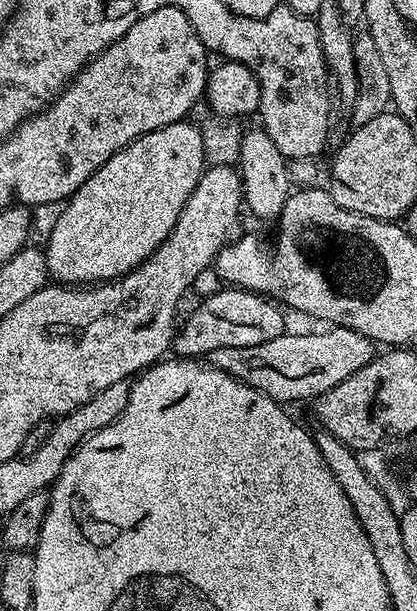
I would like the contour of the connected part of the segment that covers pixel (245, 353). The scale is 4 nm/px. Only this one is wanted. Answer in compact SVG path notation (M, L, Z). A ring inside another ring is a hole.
M332 326L320 328L317 334L292 334L285 332L282 336L274 336L274 340L266 340L266 344L250 344L246 348L218 348L206 356L209 366L226 372L226 376L234 376L242 384L270 396L275 402L289 404L288 402L304 402L314 400L319 394L330 392L342 380L354 376L358 368L366 368L374 357L374 344L366 336L354 332L345 326Z

